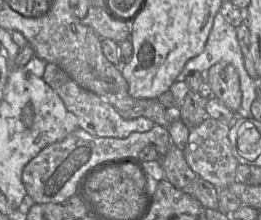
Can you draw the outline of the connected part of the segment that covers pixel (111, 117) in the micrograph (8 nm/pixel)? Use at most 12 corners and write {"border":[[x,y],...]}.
{"border":[[54,63],[44,81],[97,137],[126,138],[155,125],[124,119],[108,102],[75,83]]}

